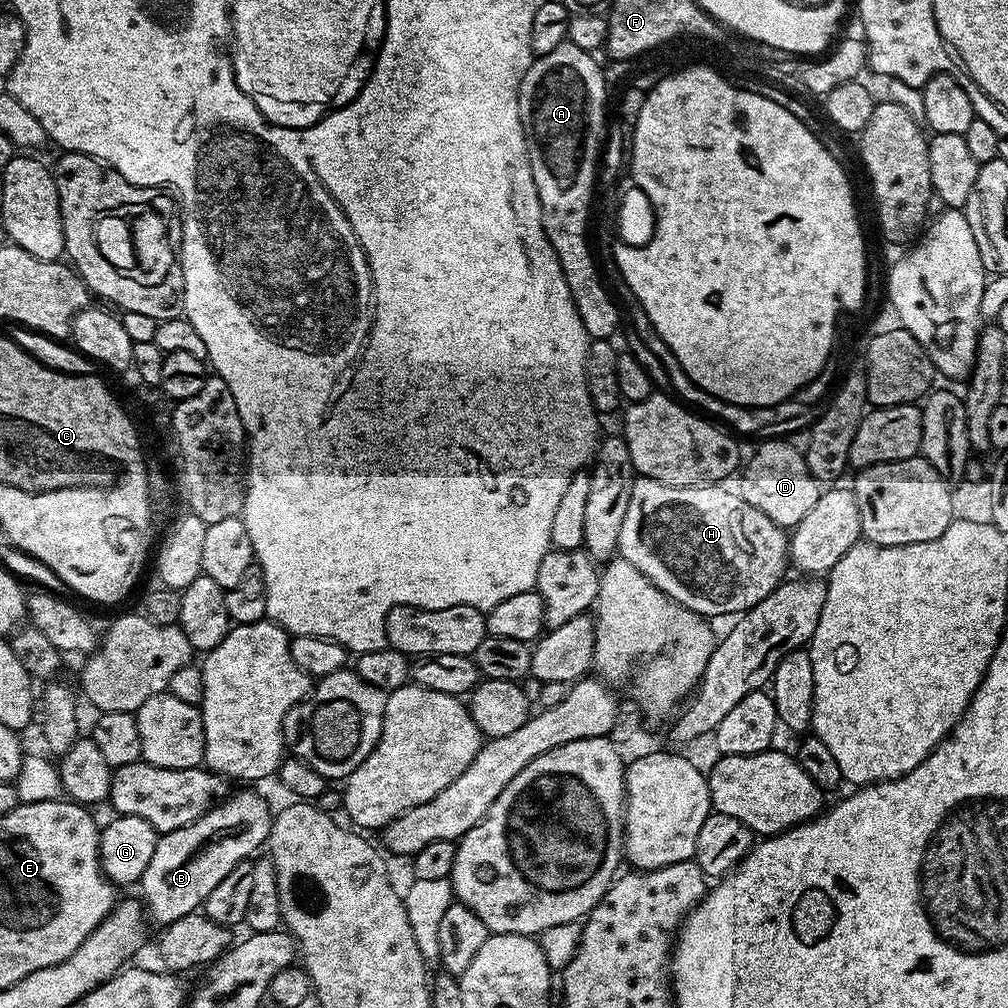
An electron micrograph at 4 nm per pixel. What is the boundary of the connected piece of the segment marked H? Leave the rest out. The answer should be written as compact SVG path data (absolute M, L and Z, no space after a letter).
M640 476L632 485L630 502L626 506L626 518L622 518L622 531L618 533L618 556L620 560L630 562L630 566L642 570L642 574L646 574L646 578L650 578L650 582L654 582L654 586L658 590L662 590L662 594L666 594L675 604L683 604L696 615L705 618L720 616L723 612L736 612L735 614L747 612L749 608L754 607L758 602L762 602L762 598L769 596L780 585L786 576L784 571L790 568L789 533L770 518L766 518L766 514L762 514L762 510L750 506L750 502L746 502L740 497L739 491L732 489L731 492L730 489L723 488L724 486L720 482L689 482L679 485L675 482L651 480L649 476Z

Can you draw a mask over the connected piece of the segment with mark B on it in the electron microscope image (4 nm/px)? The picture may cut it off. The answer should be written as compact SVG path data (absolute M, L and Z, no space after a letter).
M256 790L235 792L219 804L213 804L194 823L163 833L157 839L150 866L146 866L138 881L138 889L147 915L151 919L153 916L160 926L173 924L178 918L197 911L210 890L214 890L234 866L255 857L255 852L267 845L273 809Z

